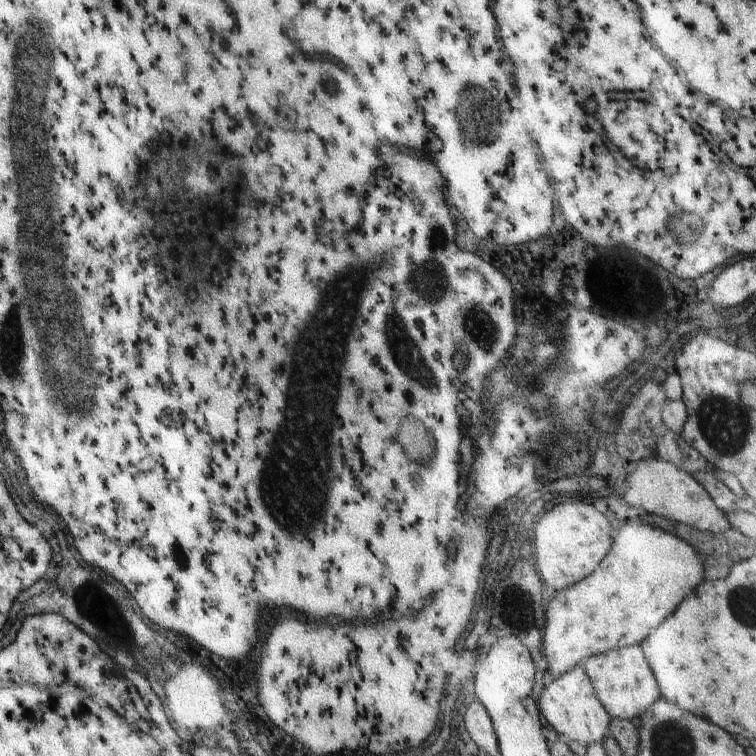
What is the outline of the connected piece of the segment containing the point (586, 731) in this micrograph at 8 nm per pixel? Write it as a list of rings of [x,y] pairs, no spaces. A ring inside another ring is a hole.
[[[577,663],[575,668],[570,668],[557,678],[553,678],[547,686],[543,686],[538,697],[538,709],[543,714],[547,724],[561,738],[577,740],[577,742],[587,745],[604,740],[611,716],[597,700],[581,664]]]

